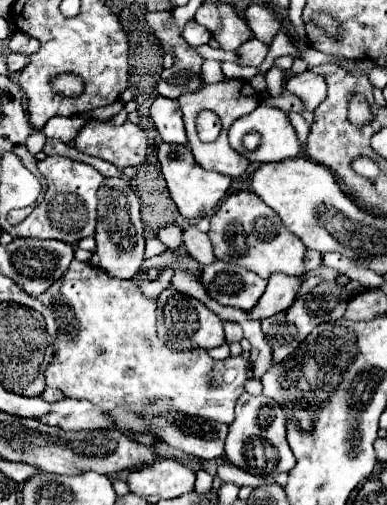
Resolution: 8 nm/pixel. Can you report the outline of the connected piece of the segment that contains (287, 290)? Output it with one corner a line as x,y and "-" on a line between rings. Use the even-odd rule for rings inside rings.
282,273
272,275
268,279
268,287
264,295
258,299
258,305
254,307
254,311
248,313
248,317
264,319
288,309
296,299
298,287
300,287
300,277
288,277

